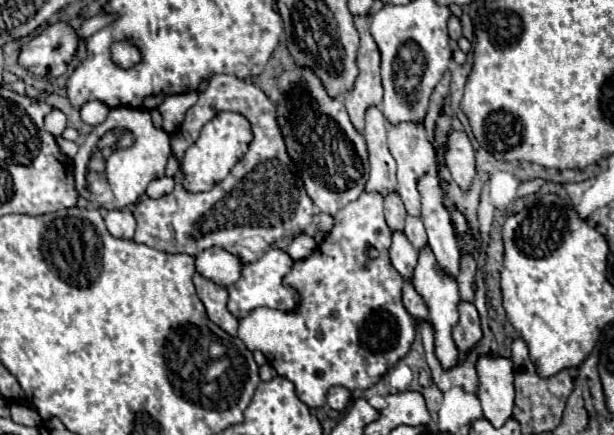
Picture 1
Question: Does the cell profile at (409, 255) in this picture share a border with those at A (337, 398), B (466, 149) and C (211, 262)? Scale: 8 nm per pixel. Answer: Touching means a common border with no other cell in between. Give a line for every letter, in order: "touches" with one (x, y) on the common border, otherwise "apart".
A: apart
B: apart
C: apart

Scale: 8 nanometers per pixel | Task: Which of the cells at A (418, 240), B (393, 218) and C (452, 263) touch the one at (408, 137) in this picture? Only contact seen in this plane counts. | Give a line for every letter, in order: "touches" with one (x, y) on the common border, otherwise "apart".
A: touches (414, 215)
B: touches (402, 202)
C: touches (420, 191)

